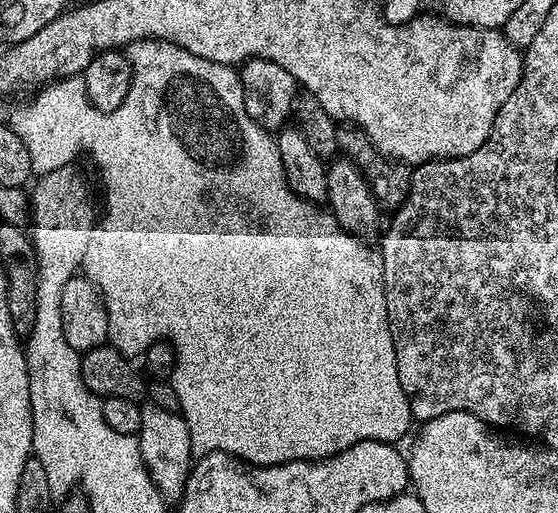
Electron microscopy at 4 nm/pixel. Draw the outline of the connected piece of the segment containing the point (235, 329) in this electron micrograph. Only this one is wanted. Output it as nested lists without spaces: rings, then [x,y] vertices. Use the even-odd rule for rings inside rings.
[[[137,40],[137,42],[135,42],[135,43],[134,43],[134,44],[132,44],[132,45],[129,45],[129,47],[127,47],[127,48],[126,48],[126,49],[125,49],[125,53],[126,53],[126,57],[127,57],[127,58],[128,58],[128,59],[129,59],[129,60],[130,60],[130,65],[131,65],[131,66],[132,66],[132,86],[131,86],[131,87],[130,87],[130,89],[129,89],[129,90],[128,90],[128,98],[124,98],[124,102],[123,102],[123,103],[122,103],[122,104],[121,104],[121,105],[120,105],[120,107],[119,107],[119,108],[118,108],[118,111],[117,111],[117,115],[118,115],[118,116],[119,116],[119,117],[121,117],[121,116],[122,116],[122,120],[123,120],[123,122],[124,122],[124,123],[126,123],[126,124],[127,124],[127,125],[126,125],[126,124],[124,124],[124,125],[125,125],[125,126],[118,126],[118,127],[116,127],[116,128],[114,128],[114,119],[115,119],[115,117],[114,117],[114,116],[113,116],[113,115],[110,115],[110,114],[107,114],[107,113],[105,113],[105,112],[101,112],[101,111],[100,111],[100,110],[96,110],[96,109],[95,109],[95,108],[93,108],[93,106],[91,106],[91,104],[90,104],[90,99],[89,99],[89,98],[88,98],[88,94],[87,94],[87,93],[86,93],[86,87],[85,87],[85,86],[84,86],[84,82],[83,82],[83,81],[82,81],[82,78],[81,78],[81,75],[76,75],[76,76],[67,76],[67,77],[65,77],[65,78],[59,78],[59,79],[57,79],[57,80],[55,80],[55,81],[53,81],[53,82],[51,82],[51,83],[49,83],[49,84],[47,84],[47,85],[45,85],[45,86],[43,86],[43,87],[41,87],[41,88],[39,88],[39,89],[37,89],[37,91],[35,91],[35,92],[34,92],[34,93],[33,93],[33,96],[34,96],[34,102],[32,102],[32,103],[30,103],[30,104],[26,104],[26,105],[24,105],[24,106],[23,106],[23,108],[22,108],[22,113],[20,113],[20,114],[19,114],[19,116],[18,116],[18,120],[19,120],[19,122],[20,122],[20,123],[22,123],[22,128],[21,128],[21,127],[19,127],[19,128],[18,128],[18,129],[17,129],[17,134],[18,134],[18,136],[19,136],[19,137],[20,137],[20,139],[21,139],[21,140],[22,140],[22,141],[23,141],[23,142],[24,142],[24,146],[28,146],[28,147],[29,147],[29,148],[30,148],[30,161],[31,161],[31,162],[32,162],[32,173],[34,173],[34,174],[45,174],[45,173],[47,173],[47,172],[51,172],[51,171],[52,171],[52,170],[60,170],[60,169],[61,169],[61,168],[65,168],[65,167],[67,167],[67,165],[69,165],[69,164],[70,164],[70,163],[71,163],[71,162],[74,162],[74,159],[76,159],[76,158],[77,158],[77,156],[82,156],[82,155],[84,155],[84,154],[85,154],[85,152],[87,152],[87,157],[90,157],[90,158],[102,158],[102,160],[101,160],[101,162],[100,162],[100,163],[99,163],[99,164],[126,164],[126,168],[118,168],[118,172],[114,172],[114,168],[106,168],[106,169],[105,169],[105,170],[104,170],[104,171],[102,171],[102,172],[101,172],[101,173],[100,173],[100,176],[110,176],[110,188],[107,188],[107,189],[105,189],[105,192],[104,192],[104,195],[106,195],[106,213],[104,213],[104,214],[103,214],[103,216],[102,216],[102,213],[101,213],[101,216],[100,216],[100,219],[99,219],[99,220],[98,220],[98,221],[97,221],[97,223],[95,223],[95,225],[94,225],[94,229],[93,229],[93,230],[92,230],[92,239],[91,239],[91,240],[90,240],[90,241],[88,241],[88,254],[87,254],[87,255],[86,255],[86,262],[85,262],[85,265],[84,265],[84,275],[85,275],[85,276],[86,276],[86,277],[87,277],[87,278],[88,278],[88,279],[89,279],[89,280],[90,280],[90,281],[92,281],[92,282],[93,282],[93,283],[94,283],[94,284],[95,284],[95,286],[96,286],[96,287],[97,287],[97,288],[98,288],[98,289],[99,289],[99,290],[100,290],[100,294],[101,294],[101,295],[102,295],[102,297],[103,297],[103,298],[104,298],[104,302],[105,302],[105,303],[106,303],[106,309],[107,309],[107,310],[108,310],[108,344],[109,344],[109,347],[111,347],[111,348],[115,348],[115,349],[116,349],[116,351],[117,351],[117,352],[120,352],[120,353],[122,353],[122,355],[123,355],[123,356],[125,356],[125,357],[127,357],[127,358],[135,358],[135,357],[134,357],[134,356],[138,356],[138,357],[141,357],[141,356],[142,356],[142,355],[143,355],[143,354],[144,354],[144,353],[146,353],[146,351],[147,351],[147,350],[148,350],[148,346],[152,346],[152,342],[156,342],[156,341],[157,341],[157,340],[161,340],[161,339],[164,339],[164,340],[168,340],[168,341],[170,341],[170,343],[171,343],[171,344],[173,344],[173,345],[174,345],[174,353],[175,353],[175,354],[176,354],[176,366],[175,366],[175,367],[174,367],[174,373],[173,373],[173,374],[172,374],[172,375],[171,375],[171,376],[170,376],[170,379],[169,379],[169,381],[168,381],[168,382],[169,382],[169,384],[171,384],[171,385],[172,385],[172,386],[173,386],[173,387],[174,387],[174,389],[175,389],[175,390],[176,390],[176,398],[180,398],[180,406],[179,406],[179,407],[178,407],[178,412],[179,412],[179,413],[180,413],[180,414],[181,414],[181,416],[183,416],[183,418],[185,418],[185,419],[186,419],[186,425],[187,425],[187,426],[188,426],[188,434],[189,434],[189,435],[190,435],[190,445],[191,445],[191,446],[192,446],[192,450],[193,450],[193,451],[194,451],[194,456],[195,456],[195,457],[200,457],[200,456],[203,456],[203,455],[204,455],[204,454],[208,454],[208,453],[209,453],[209,452],[226,452],[226,453],[228,453],[228,455],[230,455],[230,456],[237,456],[237,457],[239,457],[239,458],[242,458],[242,457],[244,457],[244,460],[245,460],[245,463],[247,463],[247,464],[249,464],[249,465],[251,465],[251,466],[257,466],[257,467],[259,467],[259,468],[266,468],[266,467],[268,467],[268,465],[269,465],[269,464],[271,464],[271,463],[272,463],[272,464],[287,464],[287,463],[288,463],[288,462],[296,462],[296,461],[297,461],[297,460],[325,460],[325,459],[326,459],[326,457],[328,457],[328,456],[334,456],[334,455],[336,455],[336,453],[337,453],[337,452],[343,452],[343,451],[344,451],[344,450],[348,450],[348,449],[349,449],[349,448],[351,448],[351,446],[352,446],[352,445],[354,445],[354,444],[355,444],[355,443],[356,443],[356,442],[364,442],[364,441],[365,441],[365,440],[375,440],[375,441],[376,441],[376,442],[384,442],[384,443],[385,443],[385,444],[393,444],[393,445],[397,445],[397,444],[398,444],[398,443],[399,443],[399,441],[398,441],[398,440],[402,440],[402,439],[404,439],[404,438],[405,438],[405,436],[406,436],[406,431],[408,431],[408,430],[409,430],[409,428],[410,428],[410,424],[411,424],[411,425],[412,425],[412,417],[411,417],[411,414],[410,414],[410,399],[409,399],[409,398],[407,398],[407,397],[406,397],[406,395],[405,395],[405,394],[404,394],[404,390],[403,390],[403,389],[402,389],[402,387],[401,387],[401,386],[400,386],[400,378],[399,378],[399,377],[398,377],[398,371],[397,371],[397,370],[396,370],[396,350],[395,350],[395,349],[394,349],[394,343],[393,343],[393,342],[392,342],[392,334],[391,334],[391,333],[390,333],[390,327],[389,327],[389,326],[388,326],[388,306],[387,306],[387,305],[386,305],[386,295],[385,295],[385,294],[384,294],[384,286],[383,286],[383,285],[382,285],[382,265],[381,265],[381,263],[380,263],[380,260],[379,260],[379,257],[378,257],[378,256],[377,256],[377,255],[376,255],[376,252],[375,252],[375,249],[374,249],[374,252],[373,252],[373,250],[372,250],[372,249],[370,249],[370,248],[365,248],[365,246],[364,246],[364,245],[362,245],[362,244],[365,244],[365,243],[363,243],[363,241],[362,241],[362,240],[361,240],[361,239],[359,239],[359,237],[356,237],[356,236],[353,236],[353,235],[352,235],[352,234],[351,234],[351,233],[350,233],[350,232],[344,232],[344,231],[343,231],[343,230],[342,230],[342,228],[341,228],[341,226],[339,226],[339,224],[338,224],[338,219],[336,219],[336,218],[335,218],[335,216],[333,216],[333,215],[332,215],[332,214],[331,214],[331,213],[330,213],[330,212],[329,212],[329,211],[326,211],[326,210],[323,210],[323,212],[318,212],[318,211],[322,211],[322,210],[320,210],[320,208],[319,208],[319,205],[317,205],[317,204],[311,204],[311,203],[310,203],[310,201],[309,201],[309,200],[302,200],[302,199],[301,199],[301,198],[299,198],[299,196],[297,196],[297,194],[296,194],[296,193],[294,193],[294,191],[293,191],[293,190],[291,190],[291,188],[290,188],[290,187],[289,187],[289,186],[288,186],[288,182],[287,182],[287,181],[286,181],[286,175],[285,175],[285,174],[284,174],[284,166],[283,166],[283,165],[282,165],[282,163],[281,163],[281,162],[280,162],[280,150],[279,150],[279,149],[278,149],[278,142],[277,142],[277,139],[275,139],[275,137],[274,137],[274,136],[273,136],[273,135],[271,135],[271,133],[270,133],[270,132],[269,132],[269,131],[267,131],[267,129],[265,129],[265,128],[263,128],[263,127],[262,127],[262,125],[260,125],[260,124],[258,124],[258,123],[256,123],[256,122],[255,122],[255,120],[253,120],[253,118],[251,118],[251,117],[250,117],[250,115],[249,115],[249,114],[248,114],[248,110],[247,110],[247,109],[246,109],[246,107],[245,107],[245,106],[244,106],[244,94],[243,94],[243,93],[242,93],[242,77],[241,77],[241,75],[239,75],[239,73],[238,73],[238,72],[237,72],[237,71],[235,71],[235,69],[234,69],[234,68],[233,68],[233,67],[231,67],[231,65],[229,65],[229,64],[217,64],[217,63],[216,63],[216,62],[208,62],[208,58],[200,58],[200,57],[199,57],[199,56],[197,56],[197,55],[196,55],[196,54],[192,54],[192,53],[191,53],[191,52],[189,52],[189,51],[188,51],[188,50],[184,50],[184,49],[183,49],[183,48],[181,48],[181,47],[180,47],[180,46],[176,46],[176,45],[175,45],[175,44],[169,44],[169,43],[168,43],[168,42],[167,42],[167,40]],[[124,136],[128,136],[128,138],[129,138],[129,140],[131,140],[131,141],[132,141],[132,142],[131,142],[131,144],[126,144],[126,152],[121,152],[121,151],[120,151],[120,150],[119,150],[119,148],[118,148],[118,147],[119,147],[119,146],[120,146],[120,138],[124,138]],[[112,148],[118,148],[118,156],[114,156],[114,160],[106,160],[106,156],[108,156],[108,154],[110,154],[110,152],[112,152]]]

